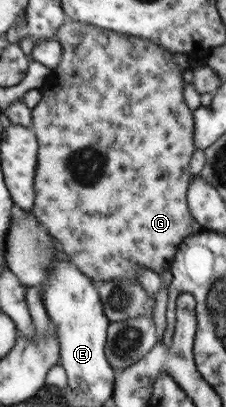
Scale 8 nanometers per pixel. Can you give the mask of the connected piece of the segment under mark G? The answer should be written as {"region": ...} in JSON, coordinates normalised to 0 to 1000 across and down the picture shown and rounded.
{"region":[[[296,52],[261,66],[243,96],[279,115],[261,160],[226,172],[226,184],[181,214],[181,248],[137,273],[142,322],[173,349],[168,398],[150,440],[146,523],[208,560],[208,568],[261,600],[261,609],[292,631],[323,644],[354,666],[425,698],[465,688],[562,683],[611,690],[611,661],[659,658],[712,676],[748,663],[761,636],[810,587],[894,565],[841,526],[832,511],[836,396],[867,371],[858,354],[858,287],[810,246],[810,221],[827,209],[827,184],[801,179],[765,150],[774,130],[686,113],[677,103],[611,88],[566,88],[442,71],[398,59],[358,59],[358,52]]]}

